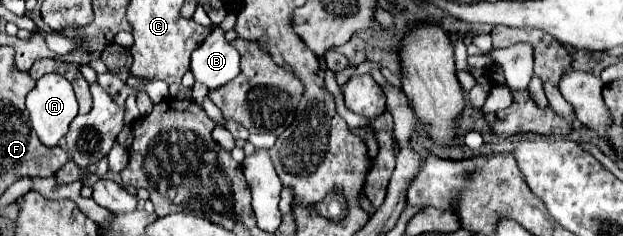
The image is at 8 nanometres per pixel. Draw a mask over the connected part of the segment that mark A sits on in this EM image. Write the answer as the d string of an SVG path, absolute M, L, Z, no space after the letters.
M50 73L36 81L36 87L26 97L26 109L30 113L32 129L36 131L40 141L46 147L56 147L58 141L66 135L72 119L78 115L78 101L76 101L70 81L66 81L66 77L62 77L58 73Z

